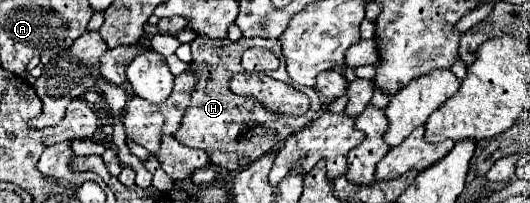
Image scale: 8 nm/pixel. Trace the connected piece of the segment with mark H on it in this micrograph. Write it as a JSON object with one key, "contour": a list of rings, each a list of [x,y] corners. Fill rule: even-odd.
{"contour":[[[196,37],[190,47],[192,47],[192,67],[194,73],[198,75],[198,83],[192,89],[192,101],[186,109],[186,115],[178,127],[178,131],[174,133],[176,141],[192,147],[192,149],[202,149],[210,163],[228,169],[228,171],[240,171],[246,165],[250,165],[254,159],[258,159],[260,155],[264,155],[266,151],[272,149],[272,145],[268,143],[266,147],[260,145],[260,127],[256,127],[256,123],[238,123],[238,103],[252,103],[248,99],[242,99],[238,95],[234,95],[228,89],[228,81],[230,75],[240,73],[242,65],[240,65],[240,57],[246,49],[250,47],[264,47],[268,51],[272,51],[274,55],[280,57],[282,61],[282,49],[280,49],[280,41],[278,39],[238,39],[236,43],[232,43],[230,39],[210,39],[210,37]]]}

